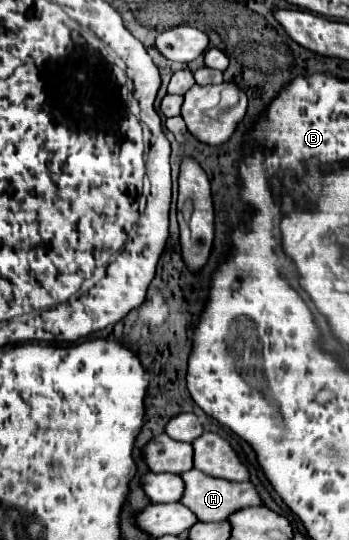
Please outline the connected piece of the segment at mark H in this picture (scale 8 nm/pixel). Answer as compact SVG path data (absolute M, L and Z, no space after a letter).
M191 469L187 473L181 475L183 481L187 481L187 493L183 495L183 505L187 505L197 517L203 522L223 522L229 519L229 515L233 515L239 509L245 507L255 507L255 505L263 505L263 499L259 497L259 491L253 483L233 483L227 479L217 479L211 477L199 469Z

